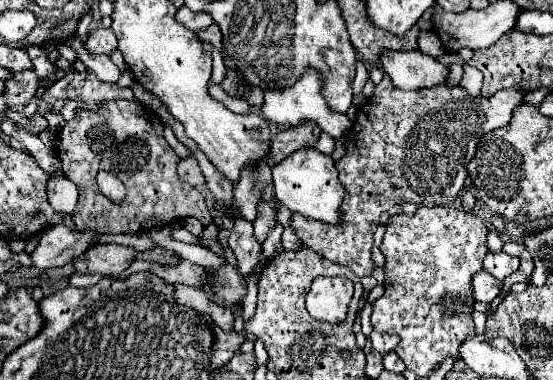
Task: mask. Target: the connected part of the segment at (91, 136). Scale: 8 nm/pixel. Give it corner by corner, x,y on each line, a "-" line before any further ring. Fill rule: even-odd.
115,99
103,103
97,111
77,109
73,121
65,123
57,137
57,155
63,163
67,179
79,187
79,203
71,215
77,229
101,229
105,233
139,233
169,225
175,219
195,217
209,225
211,211
203,195
179,179
177,153
163,137
163,123
151,115
147,107
-
105,169
119,177
127,189
121,203
111,203
97,187
97,173

